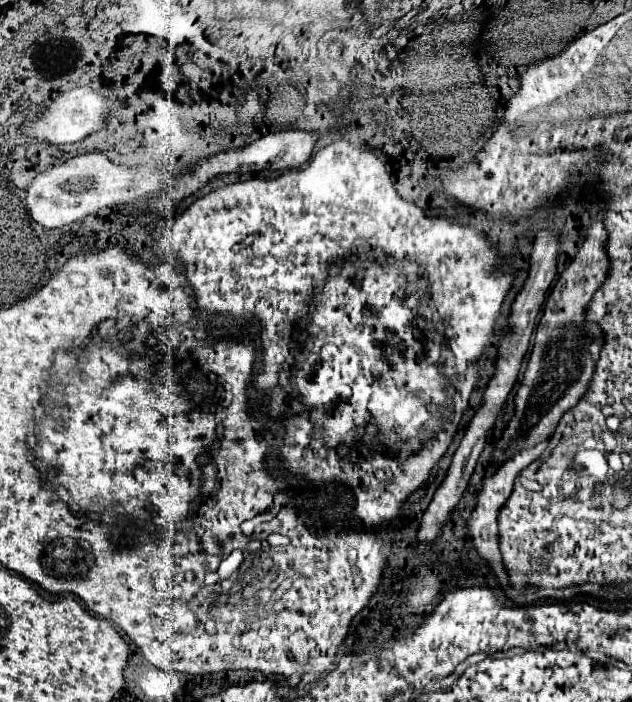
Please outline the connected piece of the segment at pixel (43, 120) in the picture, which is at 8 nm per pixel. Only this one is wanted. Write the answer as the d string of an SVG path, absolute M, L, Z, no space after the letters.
M90 86L74 88L74 90L64 92L62 96L58 96L48 106L46 112L38 114L38 120L24 122L24 134L26 136L34 136L36 140L42 140L42 142L50 142L50 144L80 142L86 136L90 136L92 132L98 132L98 130L102 130L106 126L114 102L116 102L114 96L104 96L104 94L96 92Z

